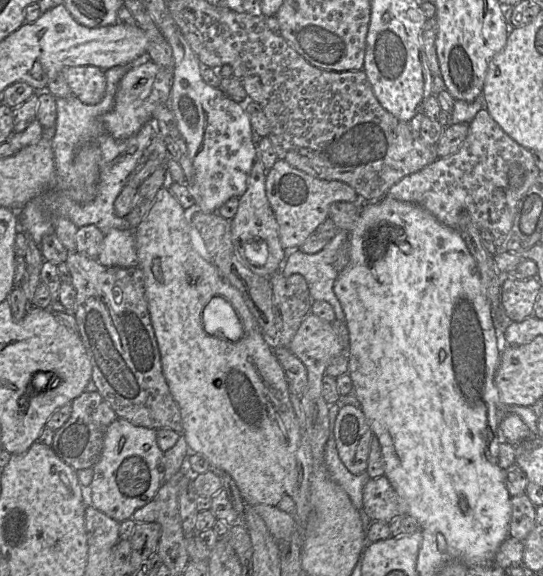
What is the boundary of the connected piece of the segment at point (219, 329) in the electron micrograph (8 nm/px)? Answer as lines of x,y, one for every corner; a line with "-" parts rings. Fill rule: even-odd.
213,297
202,312
206,333
231,342
243,336
243,327
232,305
223,297

